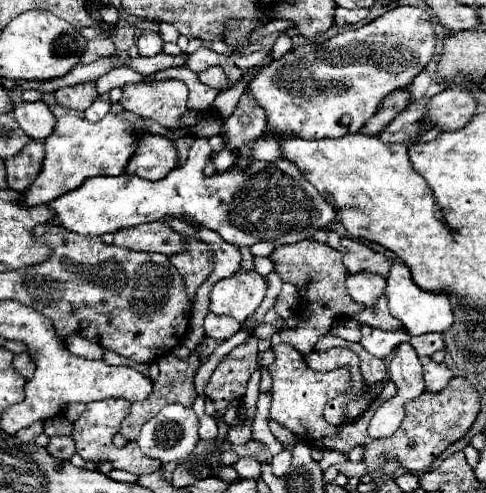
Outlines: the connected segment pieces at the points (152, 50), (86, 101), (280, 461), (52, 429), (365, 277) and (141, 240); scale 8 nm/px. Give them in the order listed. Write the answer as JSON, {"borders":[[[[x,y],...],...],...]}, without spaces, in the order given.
{"borders":[[[[145,29],[139,37],[137,37],[137,47],[139,47],[139,55],[143,57],[153,57],[157,53],[163,51],[163,39],[157,31],[151,31],[151,29]]],[[[81,83],[81,85],[57,89],[57,91],[53,91],[53,97],[59,107],[81,113],[97,99],[97,91],[95,91],[95,83]]],[[[289,451],[277,453],[277,455],[271,459],[271,463],[273,463],[273,473],[275,473],[277,477],[281,477],[281,475],[285,475],[285,473],[289,471],[289,465],[291,465],[291,453],[289,453]]],[[[65,417],[45,421],[45,433],[49,437],[53,437],[53,435],[71,435],[71,421],[65,419]]],[[[359,271],[359,273],[349,273],[347,275],[345,287],[357,303],[363,303],[365,307],[371,307],[371,305],[375,305],[377,297],[383,295],[385,279],[377,273]]],[[[163,221],[119,229],[117,233],[113,233],[113,239],[115,239],[113,243],[119,247],[137,251],[159,251],[165,255],[173,255],[183,249],[183,237]]]]}

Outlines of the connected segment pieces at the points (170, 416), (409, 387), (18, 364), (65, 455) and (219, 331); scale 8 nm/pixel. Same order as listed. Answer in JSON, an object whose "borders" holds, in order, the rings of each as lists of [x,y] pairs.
{"borders":[[[[171,403],[171,405],[165,405],[153,419],[147,421],[147,425],[141,429],[141,435],[139,435],[137,443],[147,457],[159,459],[163,463],[181,461],[187,455],[191,455],[195,445],[199,443],[199,433],[197,431],[199,431],[199,419],[195,415],[193,407],[185,407],[181,403]]],[[[401,343],[395,349],[395,355],[389,363],[389,373],[391,373],[391,381],[399,389],[399,393],[395,397],[401,399],[403,403],[407,403],[409,399],[413,399],[425,391],[423,363],[409,343]]],[[[19,353],[19,355],[15,355],[13,365],[15,365],[15,369],[25,377],[26,381],[31,379],[34,374],[35,363],[33,363],[33,357],[31,357],[29,353]]],[[[53,437],[47,445],[47,451],[59,459],[71,459],[75,453],[75,441],[73,437]]],[[[209,313],[205,317],[205,333],[211,339],[225,341],[231,335],[235,335],[239,329],[241,329],[241,323],[233,321],[231,317],[221,317],[221,315],[215,315],[215,313]]]]}

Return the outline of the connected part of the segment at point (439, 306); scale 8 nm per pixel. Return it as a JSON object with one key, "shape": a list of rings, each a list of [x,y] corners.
{"shape":[[[395,261],[391,265],[391,273],[387,277],[387,299],[391,315],[397,317],[411,335],[425,335],[431,331],[443,333],[449,331],[449,327],[453,325],[453,307],[449,295],[445,291],[425,291],[415,285],[409,267],[401,261]]]}

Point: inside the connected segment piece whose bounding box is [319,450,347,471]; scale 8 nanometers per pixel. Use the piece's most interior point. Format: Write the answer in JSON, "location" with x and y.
{"location":[330,458]}

